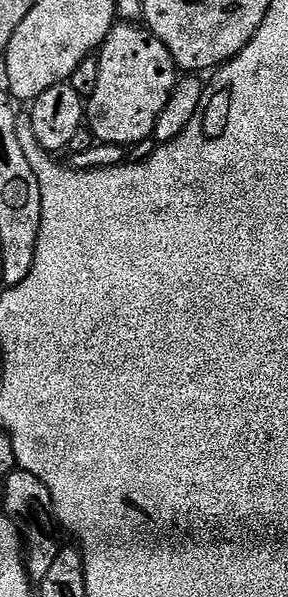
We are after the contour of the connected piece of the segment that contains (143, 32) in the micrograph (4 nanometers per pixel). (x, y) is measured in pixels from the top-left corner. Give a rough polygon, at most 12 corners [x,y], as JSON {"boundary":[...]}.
{"boundary":[[145,26],[102,43],[84,107],[97,142],[149,140],[180,78]]}

